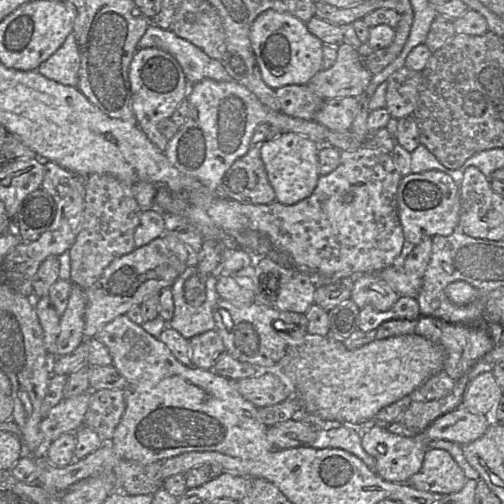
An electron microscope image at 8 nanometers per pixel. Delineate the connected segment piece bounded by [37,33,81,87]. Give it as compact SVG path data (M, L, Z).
M70 33L59 49L39 65L37 71L48 79L77 87L81 58L75 35Z

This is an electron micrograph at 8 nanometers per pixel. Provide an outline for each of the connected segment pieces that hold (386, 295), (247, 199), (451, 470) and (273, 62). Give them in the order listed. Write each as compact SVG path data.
M378 273L356 276L351 281L351 297L359 309L370 306L377 311L389 310L400 295Z
M251 146L224 174L215 191L218 199L234 200L243 204L270 204L276 200L259 146Z
M443 449L426 451L420 470L407 483L413 488L446 496L460 491L467 478L451 454Z
M269 9L252 23L250 42L263 81L276 90L286 85L306 85L323 69L324 43L314 36L306 23L295 16Z

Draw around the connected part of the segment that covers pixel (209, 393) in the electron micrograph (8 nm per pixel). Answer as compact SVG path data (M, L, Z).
M126 314L108 322L97 334L108 348L115 368L123 375L125 410L109 442L115 454L124 460L141 464L180 455L185 452L216 451L244 460L254 459L272 450L266 431L267 426L258 416L258 408L236 390L234 382L213 370L186 366L178 361L170 349L134 323Z

